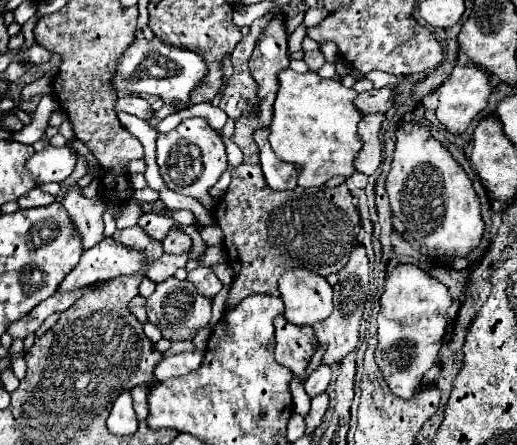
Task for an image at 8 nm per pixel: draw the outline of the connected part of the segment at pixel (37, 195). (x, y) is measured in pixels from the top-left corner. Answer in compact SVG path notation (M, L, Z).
M36 186L36 188L32 188L30 192L26 192L26 196L20 196L16 202L18 202L20 208L38 208L38 206L48 206L48 204L52 204L54 200L56 200L54 196L42 192L42 190Z

